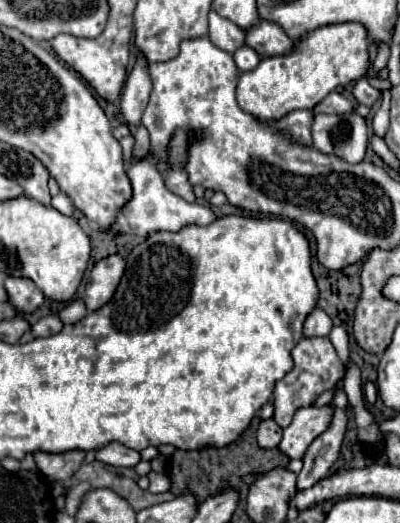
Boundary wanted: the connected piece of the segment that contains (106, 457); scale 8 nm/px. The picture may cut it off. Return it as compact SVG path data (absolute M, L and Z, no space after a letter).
M109 442L107 446L99 448L95 458L103 464L109 464L109 466L121 466L121 468L133 468L141 456L137 450L131 450L119 442Z

